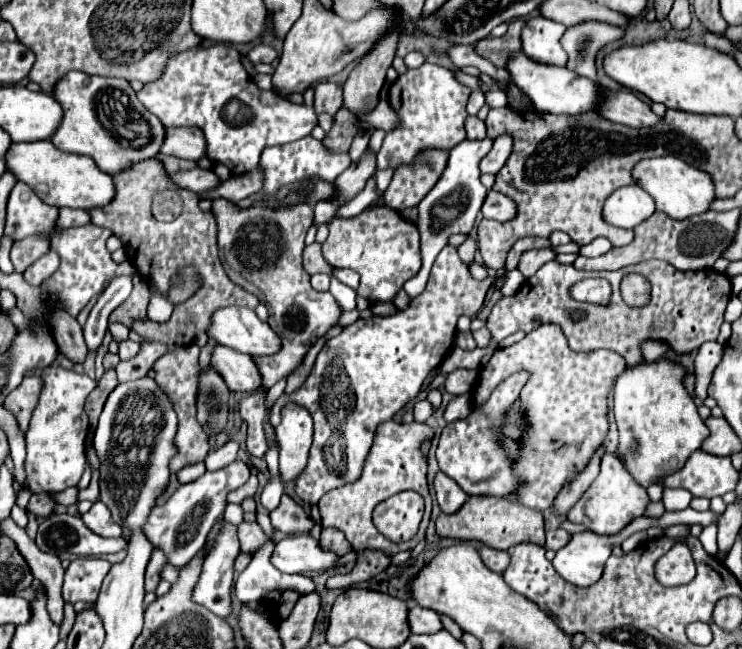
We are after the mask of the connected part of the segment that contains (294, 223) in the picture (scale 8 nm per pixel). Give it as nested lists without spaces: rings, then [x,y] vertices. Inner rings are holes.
[[[217,199],[213,201],[213,215],[219,227],[219,257],[227,275],[269,307],[267,323],[283,341],[279,353],[253,359],[259,363],[259,375],[263,377],[265,389],[271,389],[281,377],[293,373],[301,365],[309,347],[335,327],[341,317],[341,309],[333,295],[317,293],[309,285],[309,273],[301,263],[305,235],[313,225],[313,207],[295,205],[279,211],[269,207],[239,209],[225,199]]]

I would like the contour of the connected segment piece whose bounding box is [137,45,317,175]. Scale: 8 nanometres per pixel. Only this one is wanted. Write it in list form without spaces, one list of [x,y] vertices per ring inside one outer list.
[[[195,45],[183,53],[173,53],[165,65],[163,75],[157,81],[145,83],[143,89],[137,91],[137,97],[143,103],[143,107],[149,109],[149,113],[155,113],[159,121],[163,121],[165,127],[199,127],[207,141],[207,159],[213,165],[227,165],[231,175],[243,175],[253,171],[259,165],[259,155],[265,147],[303,139],[317,125],[317,113],[313,109],[313,87],[303,93],[303,105],[289,103],[287,99],[273,95],[273,91],[263,91],[245,73],[239,61],[239,51],[229,45]]]

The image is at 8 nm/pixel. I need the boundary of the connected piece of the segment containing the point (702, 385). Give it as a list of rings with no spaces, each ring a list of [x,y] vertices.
[[[711,341],[699,347],[699,353],[695,357],[695,395],[697,399],[703,401],[707,397],[711,375],[715,367],[719,365],[721,357],[723,357],[723,345],[719,345],[717,341]]]

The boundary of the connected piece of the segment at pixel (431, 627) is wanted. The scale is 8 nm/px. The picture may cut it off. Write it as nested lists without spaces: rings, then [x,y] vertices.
[[[419,605],[409,609],[409,625],[411,625],[411,633],[437,633],[443,629],[439,613]]]

